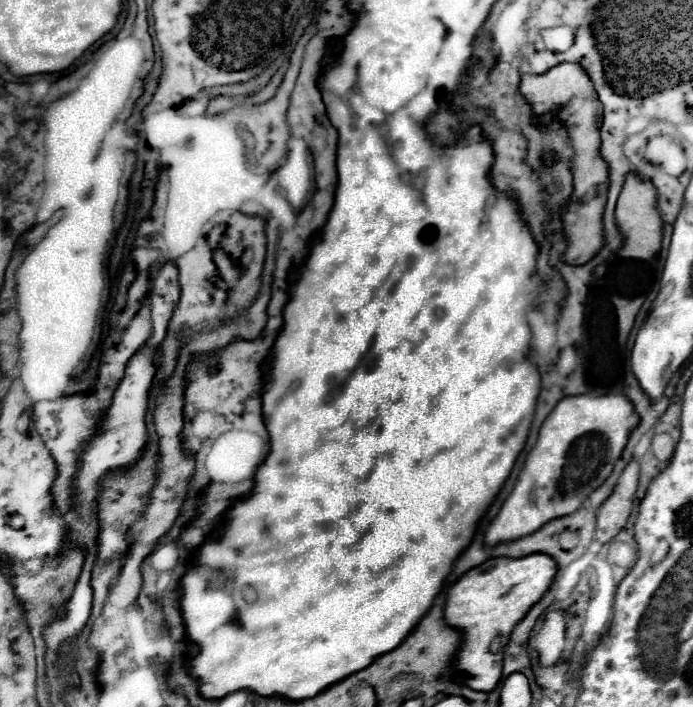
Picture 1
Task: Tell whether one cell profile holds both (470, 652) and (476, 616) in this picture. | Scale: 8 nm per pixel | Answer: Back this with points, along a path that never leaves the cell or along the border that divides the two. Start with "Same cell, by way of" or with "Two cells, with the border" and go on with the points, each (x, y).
Same cell, by way of (476, 656), (482, 624)

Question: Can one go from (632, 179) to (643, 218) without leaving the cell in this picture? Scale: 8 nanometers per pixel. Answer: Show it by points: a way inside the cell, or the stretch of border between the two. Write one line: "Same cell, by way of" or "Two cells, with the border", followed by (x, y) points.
Same cell, by way of (634, 199)

